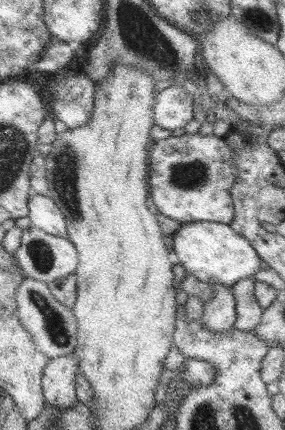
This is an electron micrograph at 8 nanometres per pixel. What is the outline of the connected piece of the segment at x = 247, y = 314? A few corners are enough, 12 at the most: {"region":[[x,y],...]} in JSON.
{"region":[[253,275],[230,286],[233,330],[252,332],[262,309],[253,295]]}

